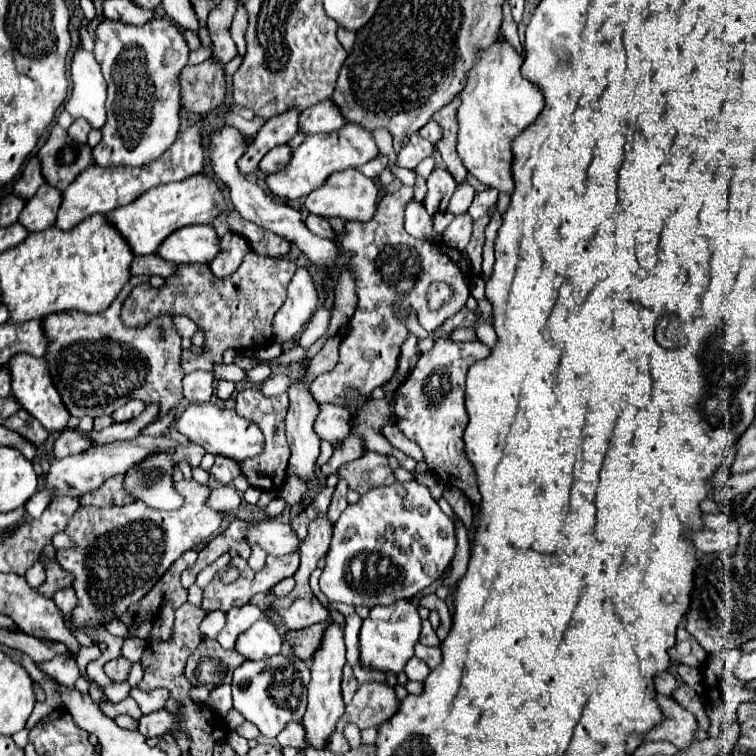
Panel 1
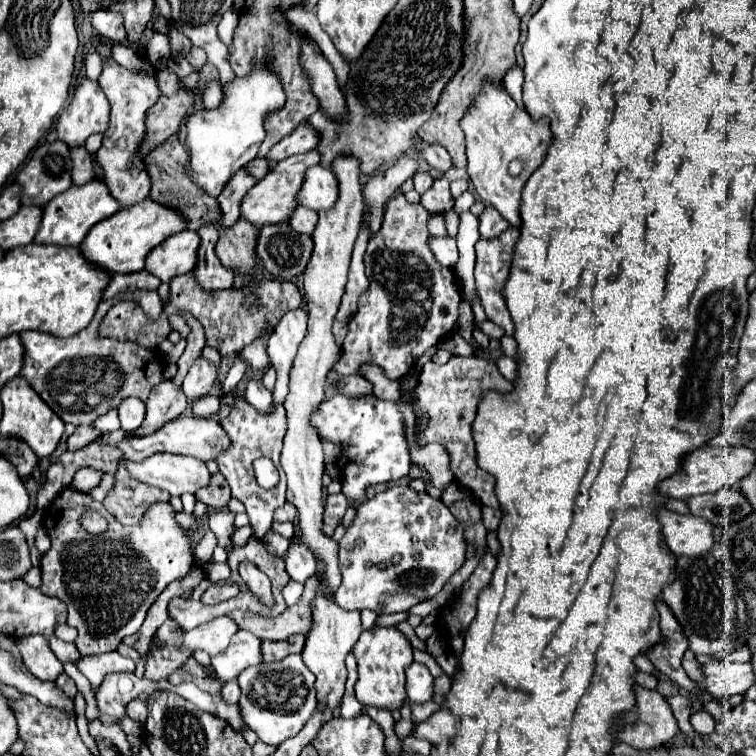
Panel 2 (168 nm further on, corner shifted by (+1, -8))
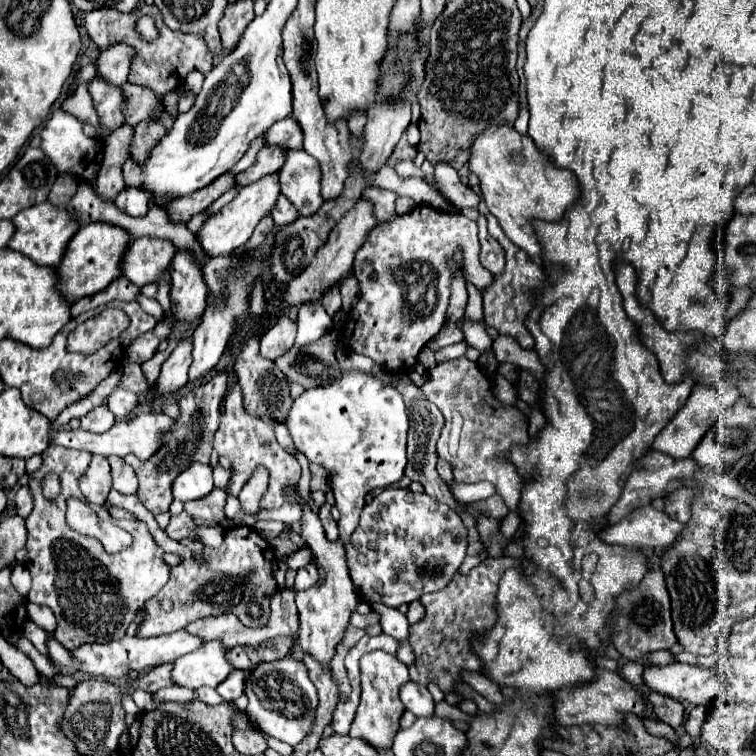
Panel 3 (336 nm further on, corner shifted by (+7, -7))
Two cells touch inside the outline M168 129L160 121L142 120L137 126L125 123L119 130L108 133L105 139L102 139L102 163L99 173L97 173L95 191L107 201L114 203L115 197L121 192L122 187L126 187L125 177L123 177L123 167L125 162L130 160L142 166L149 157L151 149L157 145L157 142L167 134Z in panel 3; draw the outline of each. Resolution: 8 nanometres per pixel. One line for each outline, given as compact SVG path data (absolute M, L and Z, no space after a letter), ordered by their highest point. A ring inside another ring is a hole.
M142 120L134 127L131 160L142 166L151 149L167 134L168 129L160 121Z
M125 123L101 141L102 163L94 181L95 191L109 202L114 203L122 187L126 187L123 167L131 160L133 136L134 126Z

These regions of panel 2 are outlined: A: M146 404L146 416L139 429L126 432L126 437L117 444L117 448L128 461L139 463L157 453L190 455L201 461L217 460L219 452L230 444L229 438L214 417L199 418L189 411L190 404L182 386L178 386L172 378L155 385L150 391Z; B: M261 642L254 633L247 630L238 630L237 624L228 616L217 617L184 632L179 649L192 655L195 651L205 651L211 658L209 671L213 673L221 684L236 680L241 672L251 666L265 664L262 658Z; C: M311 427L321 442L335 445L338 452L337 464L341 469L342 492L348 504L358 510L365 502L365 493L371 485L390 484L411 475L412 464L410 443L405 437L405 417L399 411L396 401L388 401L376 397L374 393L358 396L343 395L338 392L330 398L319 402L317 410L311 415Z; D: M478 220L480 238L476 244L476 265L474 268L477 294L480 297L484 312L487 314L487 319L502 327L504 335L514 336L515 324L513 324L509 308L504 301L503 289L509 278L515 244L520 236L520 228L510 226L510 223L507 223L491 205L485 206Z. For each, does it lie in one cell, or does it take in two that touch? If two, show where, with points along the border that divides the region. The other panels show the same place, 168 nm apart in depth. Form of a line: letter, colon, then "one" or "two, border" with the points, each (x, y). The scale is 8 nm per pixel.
A: two, border (187, 412), (181, 413), (149, 434), (126, 436)
B: two, border (237, 629), (230, 637), (228, 645), (219, 654), (210, 657)
C: one
D: two, border (509, 225), (496, 238), (480, 238)

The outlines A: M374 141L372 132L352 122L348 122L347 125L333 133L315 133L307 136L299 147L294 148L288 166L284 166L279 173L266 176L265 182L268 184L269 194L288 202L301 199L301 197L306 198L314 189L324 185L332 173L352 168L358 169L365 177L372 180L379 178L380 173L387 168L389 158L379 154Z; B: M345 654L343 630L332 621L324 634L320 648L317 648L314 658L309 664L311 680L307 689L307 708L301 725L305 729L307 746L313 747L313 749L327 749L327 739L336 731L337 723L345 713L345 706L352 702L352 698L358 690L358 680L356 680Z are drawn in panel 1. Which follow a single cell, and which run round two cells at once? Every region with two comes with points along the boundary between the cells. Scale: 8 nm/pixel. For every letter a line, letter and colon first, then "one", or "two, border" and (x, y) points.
A: two, border (378, 153), (368, 160), (357, 168)
B: two, border (347, 662), (342, 668), (340, 682), (341, 696), (345, 705)

